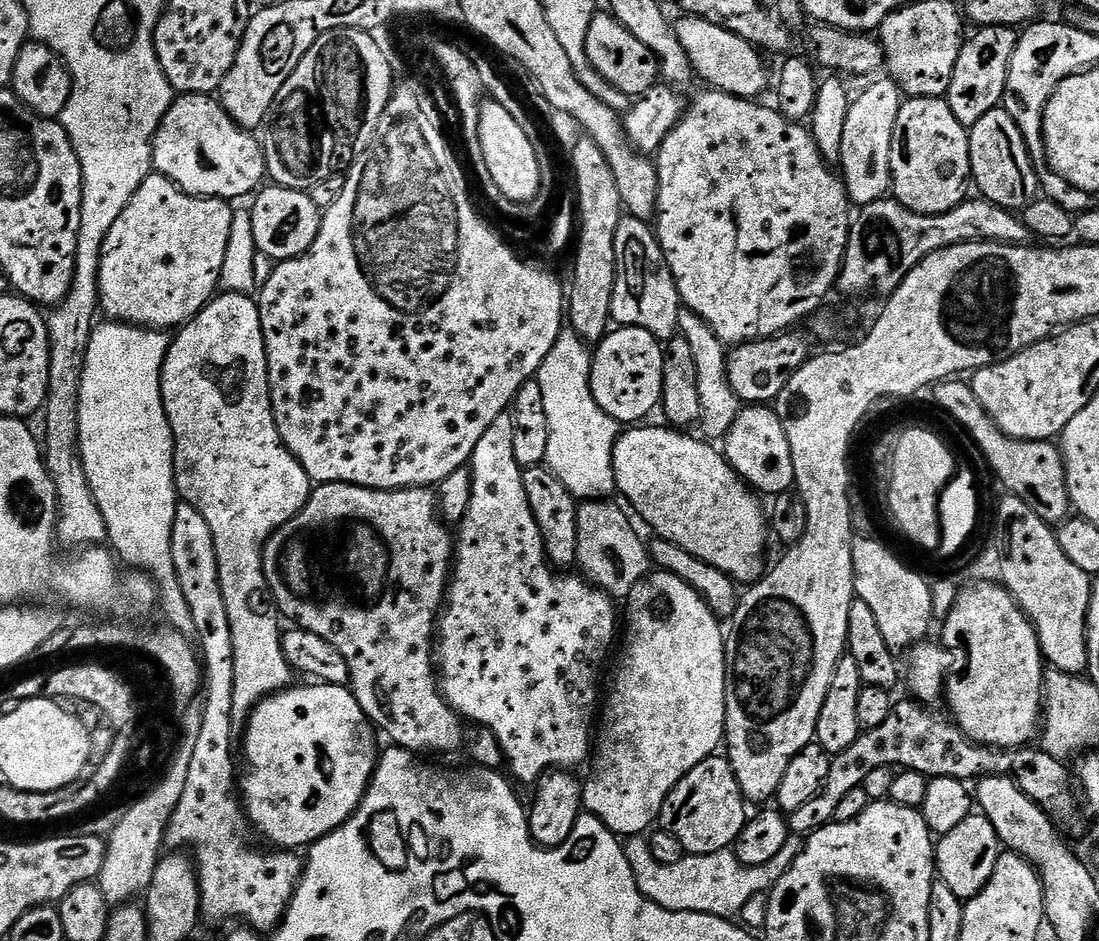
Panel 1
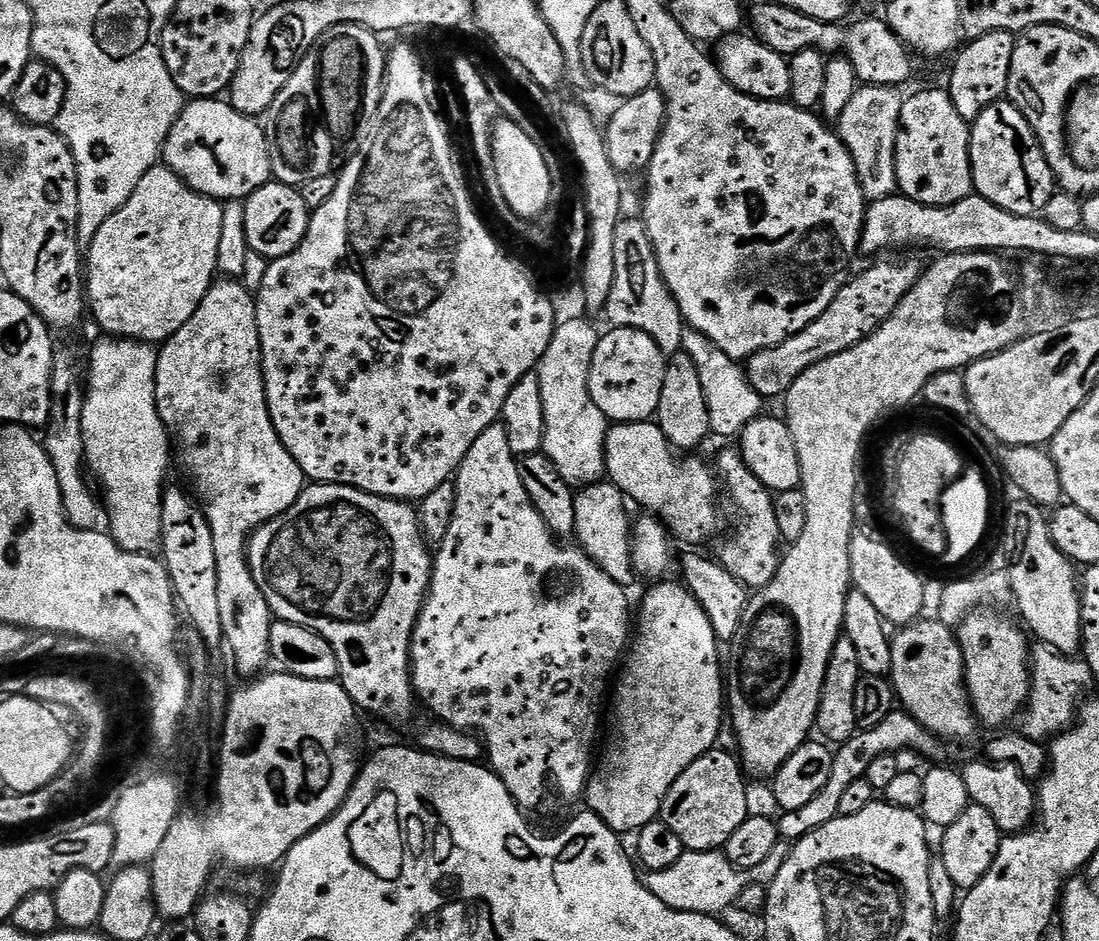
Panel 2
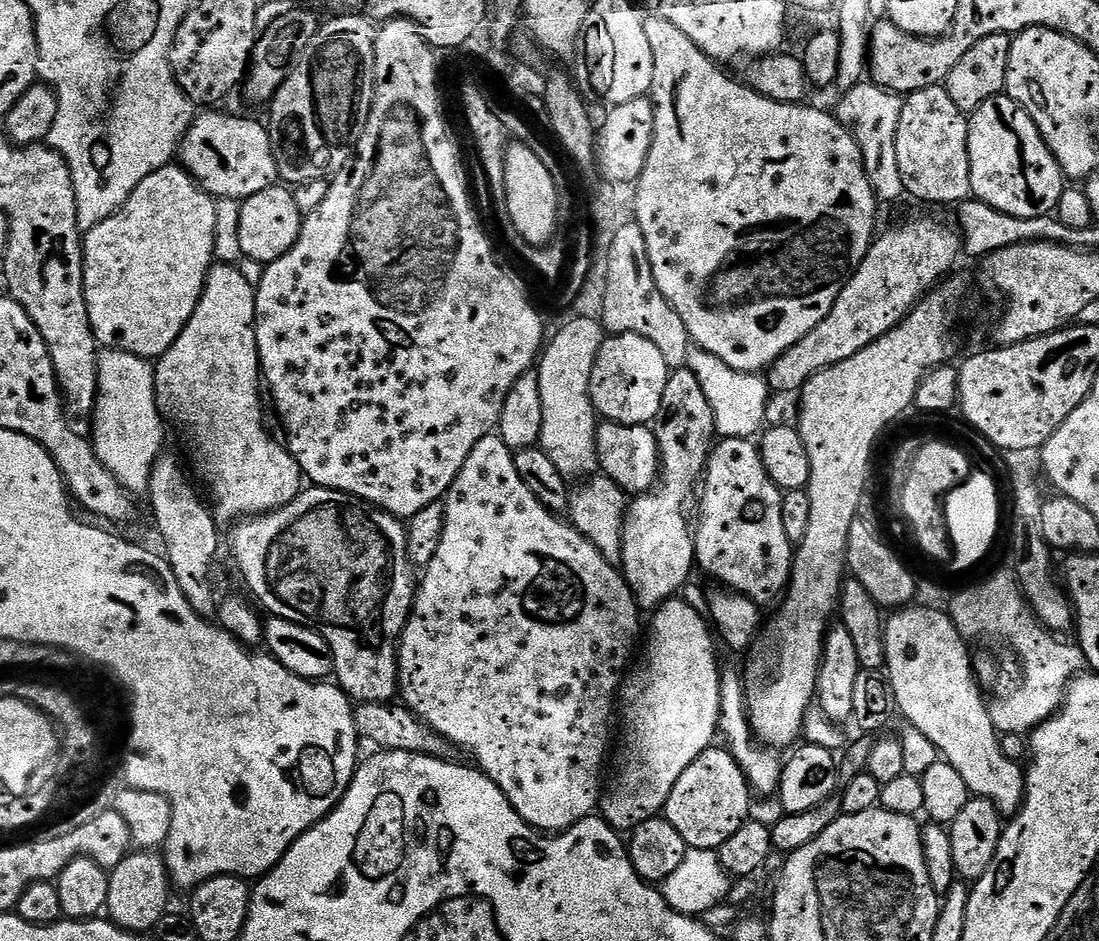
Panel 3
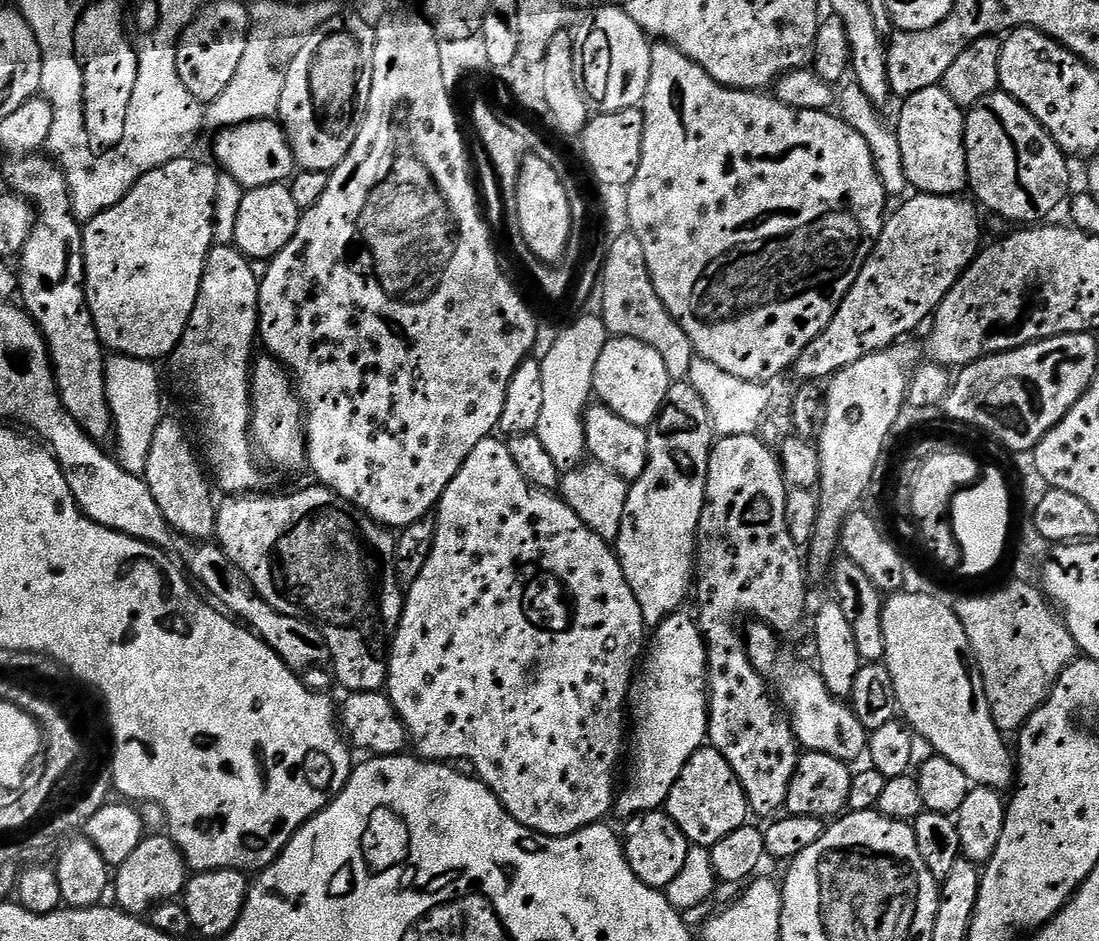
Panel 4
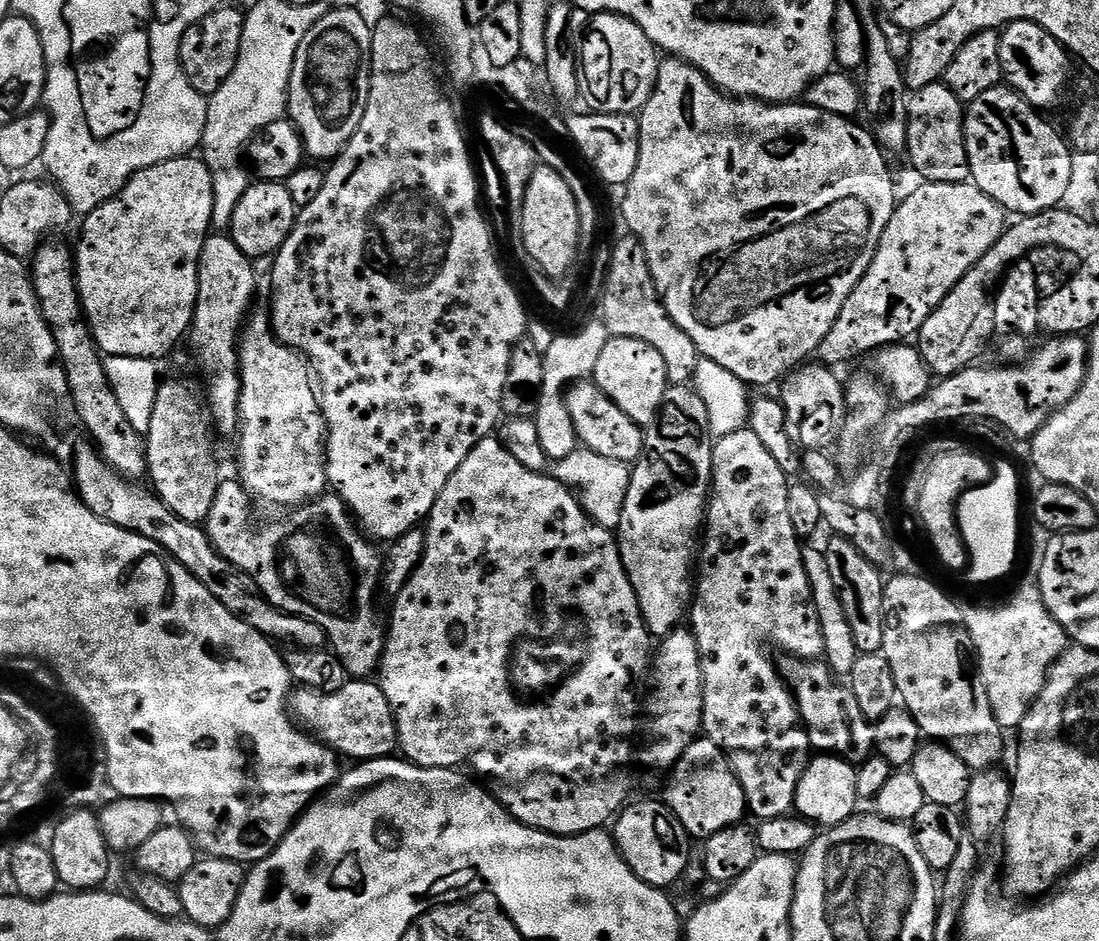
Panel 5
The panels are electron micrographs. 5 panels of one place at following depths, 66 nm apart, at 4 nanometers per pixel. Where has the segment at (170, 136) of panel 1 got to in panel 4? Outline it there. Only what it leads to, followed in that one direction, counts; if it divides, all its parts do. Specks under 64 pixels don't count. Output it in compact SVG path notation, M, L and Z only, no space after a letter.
M272 118L251 120L245 124L235 125L220 134L216 140L216 160L215 163L221 169L224 167L232 171L229 172L231 179L245 190L285 183L297 171L296 159L290 150L286 134Z

